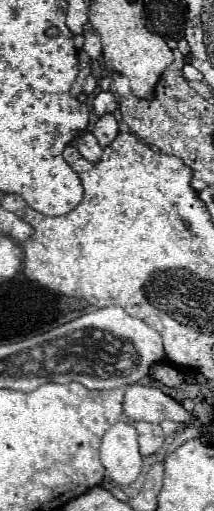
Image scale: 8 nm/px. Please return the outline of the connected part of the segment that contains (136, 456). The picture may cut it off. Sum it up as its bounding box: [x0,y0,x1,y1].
[99,422,143,486]

